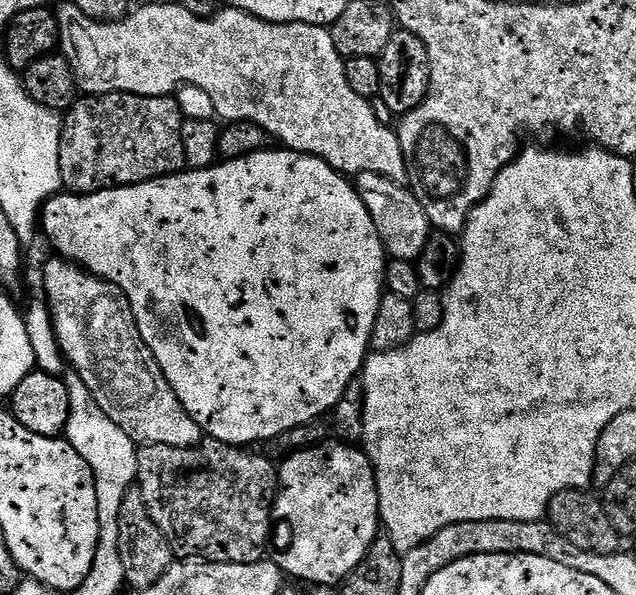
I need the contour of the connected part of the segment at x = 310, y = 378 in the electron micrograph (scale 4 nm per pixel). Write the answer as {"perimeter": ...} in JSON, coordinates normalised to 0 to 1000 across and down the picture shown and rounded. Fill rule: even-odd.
{"perimeter":[[[421,250],[417,254],[401,254],[396,261],[387,261],[377,267],[358,267],[340,272],[338,279],[325,281],[321,287],[289,286],[278,294],[263,294],[256,301],[242,301],[233,308],[217,308],[208,314],[179,314],[170,321],[154,321],[145,328],[121,328],[116,324],[94,324],[85,328],[68,343],[64,356],[64,388],[74,393],[74,402],[88,415],[91,427],[97,434],[108,435],[115,442],[132,449],[154,469],[168,469],[178,479],[189,482],[200,494],[200,503],[206,508],[209,533],[215,539],[215,553],[222,553],[222,566],[228,566],[228,580],[241,587],[241,600],[247,600],[247,613],[259,627],[272,661],[291,681],[291,694],[310,708],[310,714],[319,723],[321,733],[340,738],[349,745],[366,745],[371,748],[407,748],[421,738],[436,734],[448,728],[448,721],[461,721],[467,714],[492,711],[509,703],[508,696],[525,692],[530,674],[539,671],[542,654],[549,645],[560,642],[561,632],[569,625],[572,610],[580,603],[580,585],[583,582],[583,561],[586,560],[586,539],[593,539],[593,519],[605,494],[605,471],[608,466],[608,445],[612,430],[602,417],[599,398],[593,392],[593,378],[586,378],[586,365],[580,365],[580,351],[574,351],[574,338],[561,324],[557,306],[538,287],[527,287],[511,271],[505,271],[491,261],[475,261],[470,254],[454,254],[450,250]]]}

